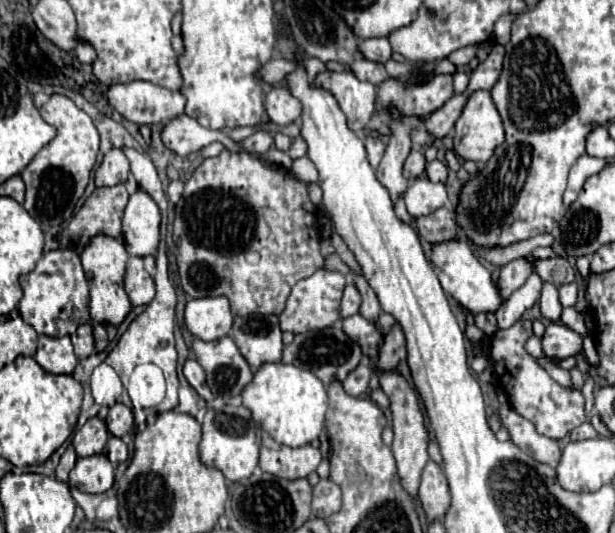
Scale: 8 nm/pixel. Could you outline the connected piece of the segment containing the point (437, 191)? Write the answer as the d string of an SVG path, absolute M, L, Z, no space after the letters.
M419 176L411 180L409 190L405 192L403 200L407 204L407 212L413 218L429 216L437 208L447 204L447 190L443 184L435 184L427 176Z

